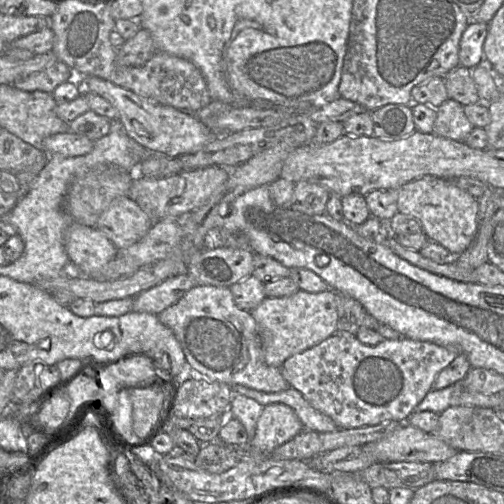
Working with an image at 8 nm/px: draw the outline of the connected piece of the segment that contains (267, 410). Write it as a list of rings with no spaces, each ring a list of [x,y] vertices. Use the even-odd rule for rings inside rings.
[[[280,403],[269,404],[263,408],[250,443],[262,453],[272,453],[303,430],[304,426],[293,409]]]

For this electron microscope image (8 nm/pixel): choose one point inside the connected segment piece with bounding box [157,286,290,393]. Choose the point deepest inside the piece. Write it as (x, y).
(221, 343)

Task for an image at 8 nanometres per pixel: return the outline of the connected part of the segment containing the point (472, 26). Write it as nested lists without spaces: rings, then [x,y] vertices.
[[[470,21],[462,34],[459,48],[459,64],[466,68],[475,68],[484,59],[484,41],[488,33],[488,23]]]

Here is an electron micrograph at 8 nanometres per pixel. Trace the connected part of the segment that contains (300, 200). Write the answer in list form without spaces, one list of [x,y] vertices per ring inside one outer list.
[[[300,181],[294,186],[289,208],[308,215],[326,213],[326,204],[331,194],[326,188],[309,181]]]

